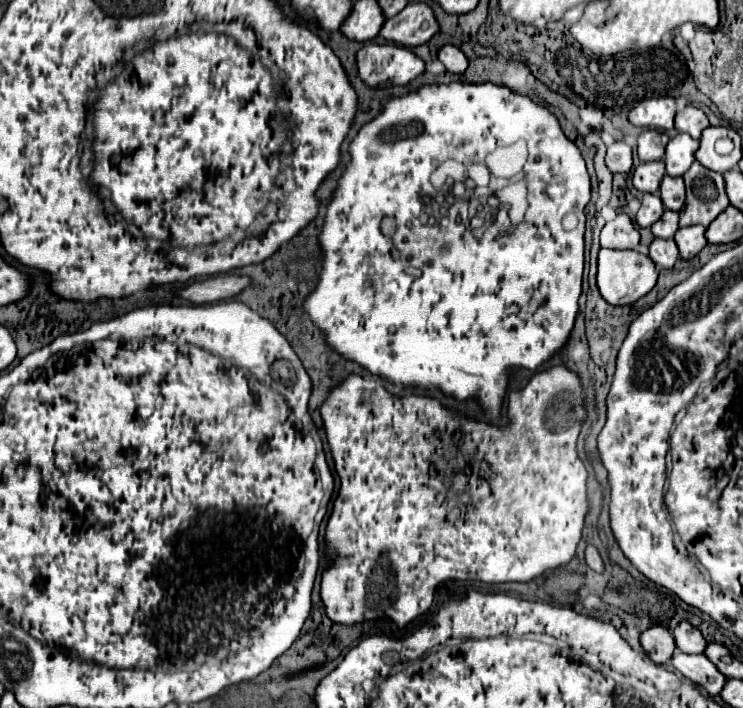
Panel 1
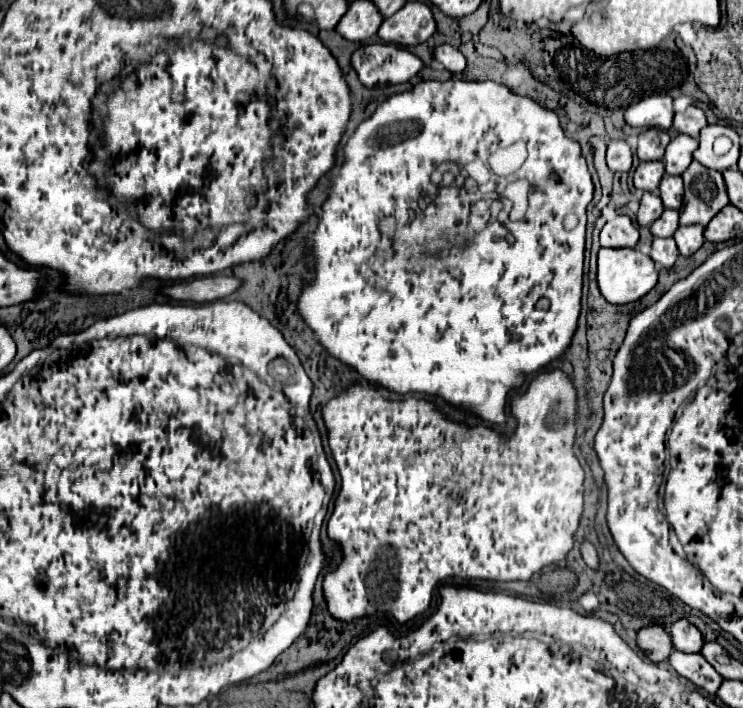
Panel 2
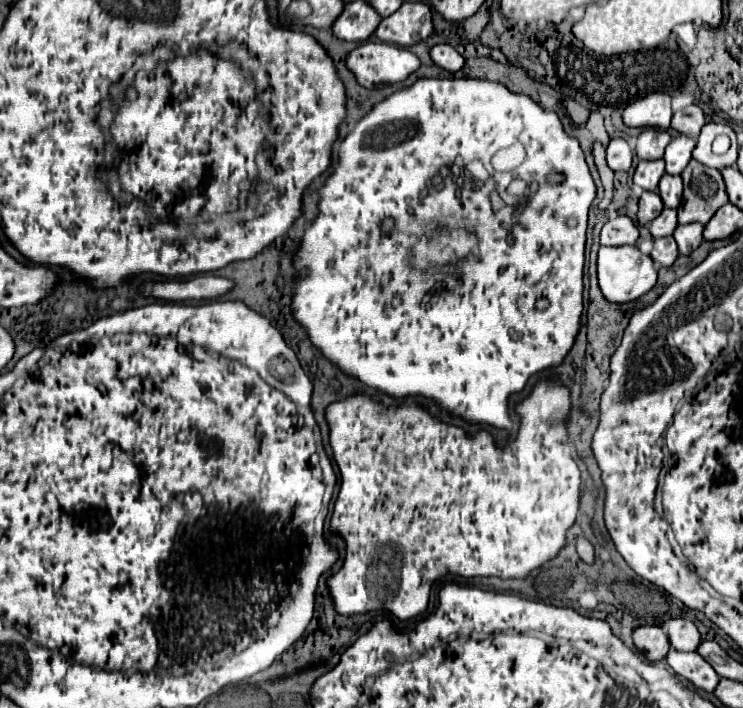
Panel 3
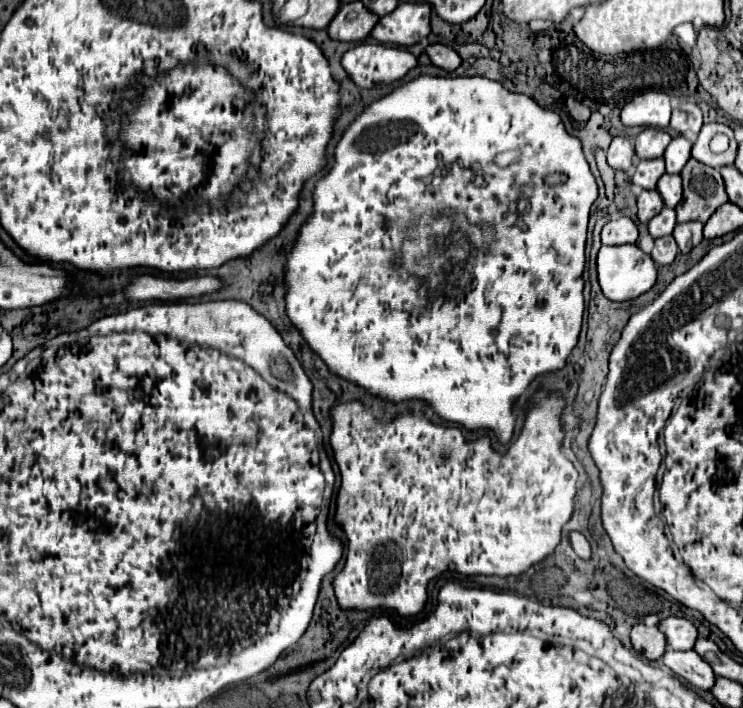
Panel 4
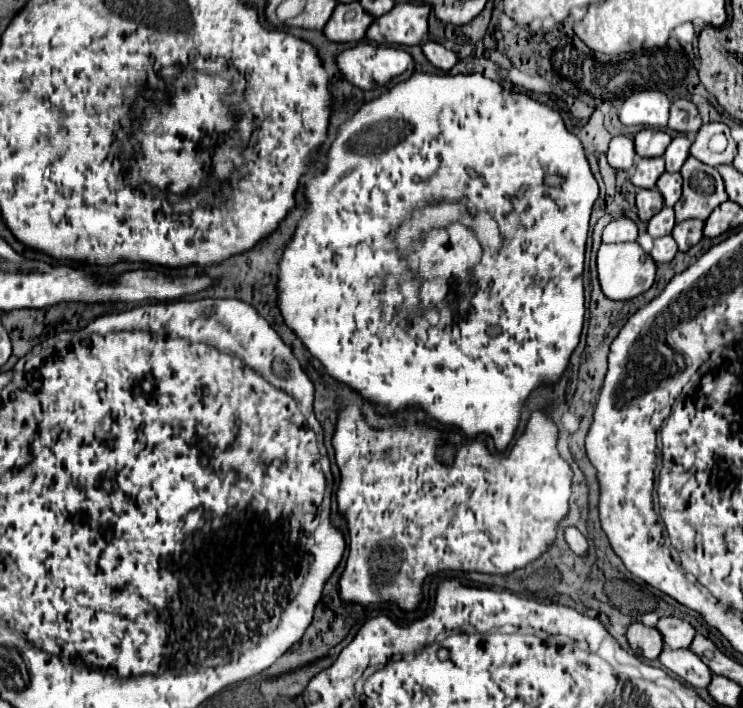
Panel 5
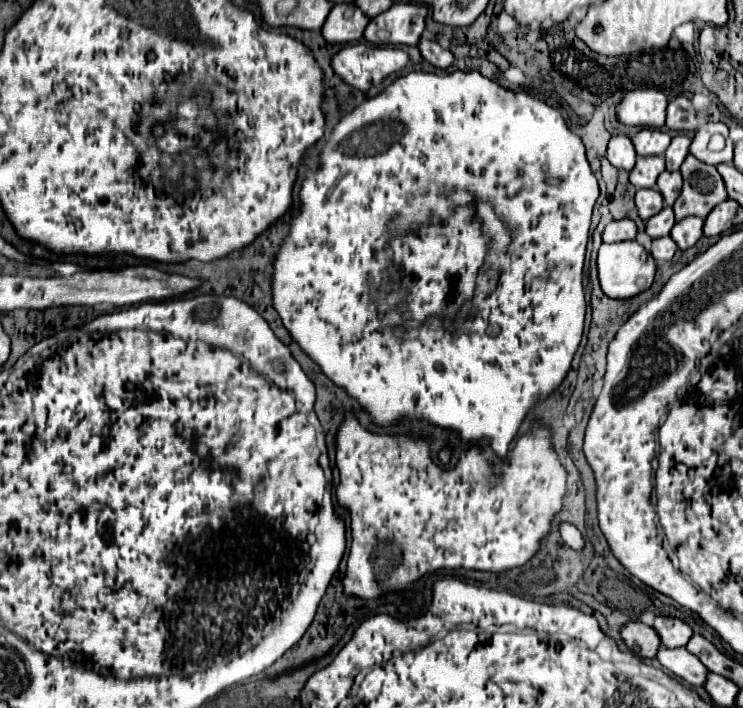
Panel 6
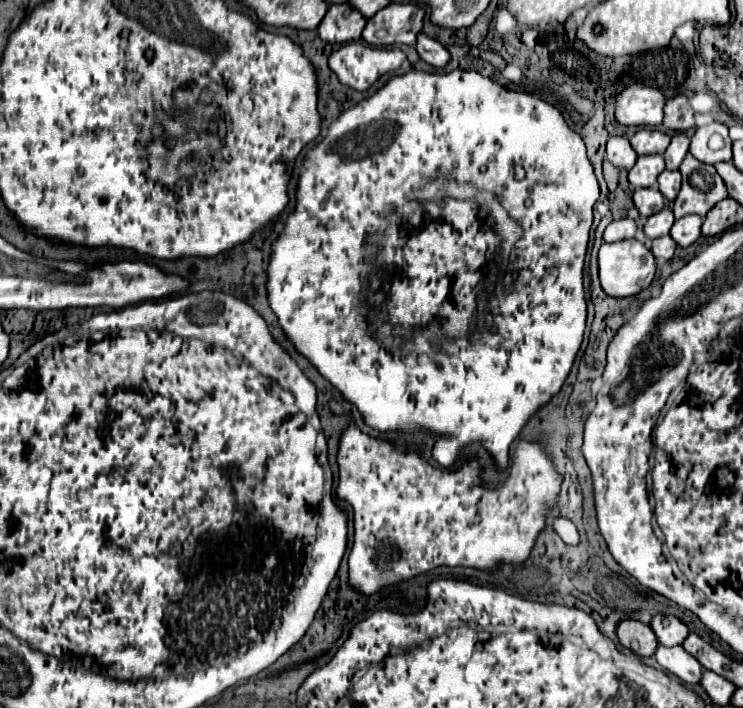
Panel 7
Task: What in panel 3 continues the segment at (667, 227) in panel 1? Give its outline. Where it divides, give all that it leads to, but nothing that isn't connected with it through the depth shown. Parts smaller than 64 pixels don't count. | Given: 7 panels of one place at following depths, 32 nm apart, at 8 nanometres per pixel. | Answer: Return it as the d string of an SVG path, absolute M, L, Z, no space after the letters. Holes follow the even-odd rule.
M664 208L660 212L660 216L656 216L652 222L650 222L650 234L654 238L662 238L662 236L672 236L674 228L678 226L678 220L676 220L676 210L672 208Z

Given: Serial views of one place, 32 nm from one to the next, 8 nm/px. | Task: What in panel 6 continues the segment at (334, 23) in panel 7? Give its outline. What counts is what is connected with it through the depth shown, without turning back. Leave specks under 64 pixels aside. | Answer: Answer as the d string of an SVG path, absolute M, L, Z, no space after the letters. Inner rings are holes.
M334 4L328 20L322 24L320 34L330 44L346 44L362 40L364 28L370 22L354 4Z

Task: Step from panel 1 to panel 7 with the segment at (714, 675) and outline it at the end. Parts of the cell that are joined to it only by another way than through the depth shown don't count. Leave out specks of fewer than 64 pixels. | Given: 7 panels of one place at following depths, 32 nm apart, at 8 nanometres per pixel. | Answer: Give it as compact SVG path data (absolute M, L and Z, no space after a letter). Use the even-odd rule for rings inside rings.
M658 646L656 652L654 652L654 658L664 670L674 674L676 678L680 678L688 684L698 684L700 682L700 676L702 676L704 668L682 646L672 646L672 648Z

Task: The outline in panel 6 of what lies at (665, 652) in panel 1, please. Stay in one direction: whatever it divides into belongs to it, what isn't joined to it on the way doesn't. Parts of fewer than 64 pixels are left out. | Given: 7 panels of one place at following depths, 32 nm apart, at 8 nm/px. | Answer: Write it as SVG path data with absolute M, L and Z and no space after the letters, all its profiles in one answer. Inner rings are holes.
M626 622L622 628L620 628L620 636L624 640L624 644L638 656L642 658L654 658L658 648L660 648L660 640L658 640L658 634L642 624L642 622Z

